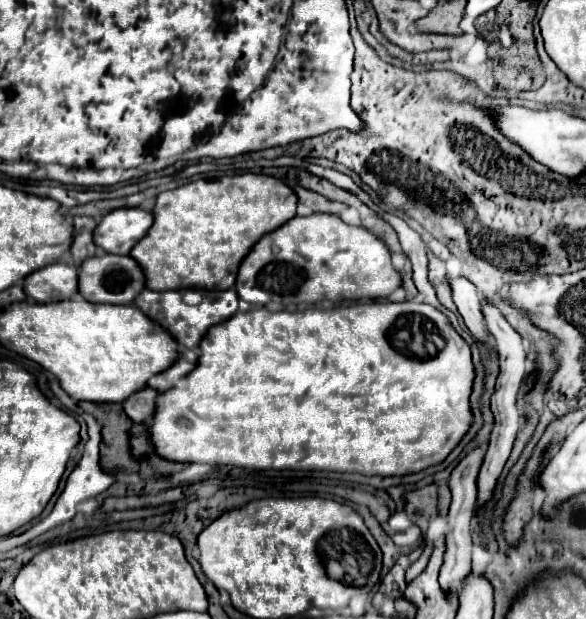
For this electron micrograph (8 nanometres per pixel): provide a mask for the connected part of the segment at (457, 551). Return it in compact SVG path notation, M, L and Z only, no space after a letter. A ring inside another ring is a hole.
M472 450L454 470L450 476L450 492L452 492L452 504L448 512L448 536L446 536L446 552L444 552L444 564L440 568L440 586L444 590L456 588L460 590L462 580L470 574L470 556L472 556L472 532L470 532L470 520L476 504L476 476L482 464L482 450Z

